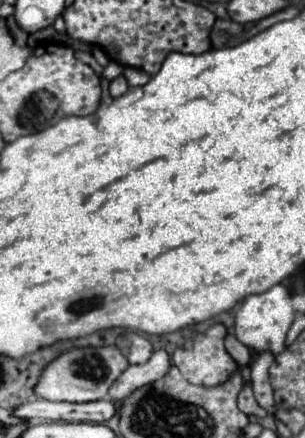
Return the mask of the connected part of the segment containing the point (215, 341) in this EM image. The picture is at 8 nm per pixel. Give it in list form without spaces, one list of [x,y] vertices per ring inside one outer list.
[[[216,323],[194,337],[194,347],[190,351],[178,347],[172,353],[172,361],[186,381],[200,387],[216,387],[230,379],[238,363],[224,349],[224,337],[226,327]]]

